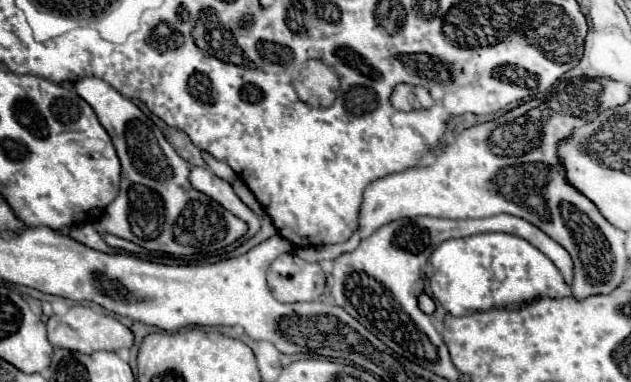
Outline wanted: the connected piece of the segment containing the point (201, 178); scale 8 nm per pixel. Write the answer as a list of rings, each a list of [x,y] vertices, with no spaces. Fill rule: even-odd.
[[[193,167],[189,179],[191,179],[191,185],[193,185],[197,191],[209,195],[209,197],[215,199],[217,203],[221,203],[227,211],[231,211],[235,217],[243,219],[243,221],[249,225],[249,231],[247,231],[247,235],[245,235],[247,239],[253,237],[253,235],[259,231],[259,227],[261,227],[259,217],[235,195],[233,187],[231,187],[227,181],[223,181],[221,177],[217,177],[211,169]]]

